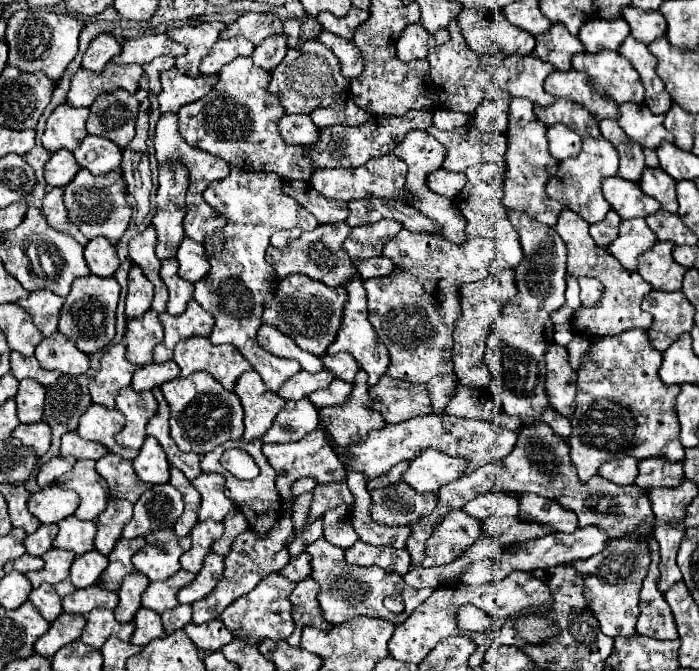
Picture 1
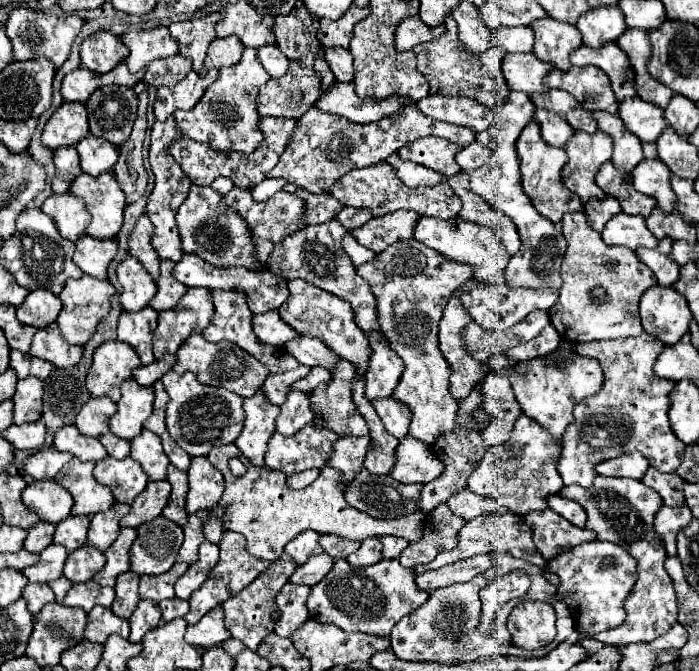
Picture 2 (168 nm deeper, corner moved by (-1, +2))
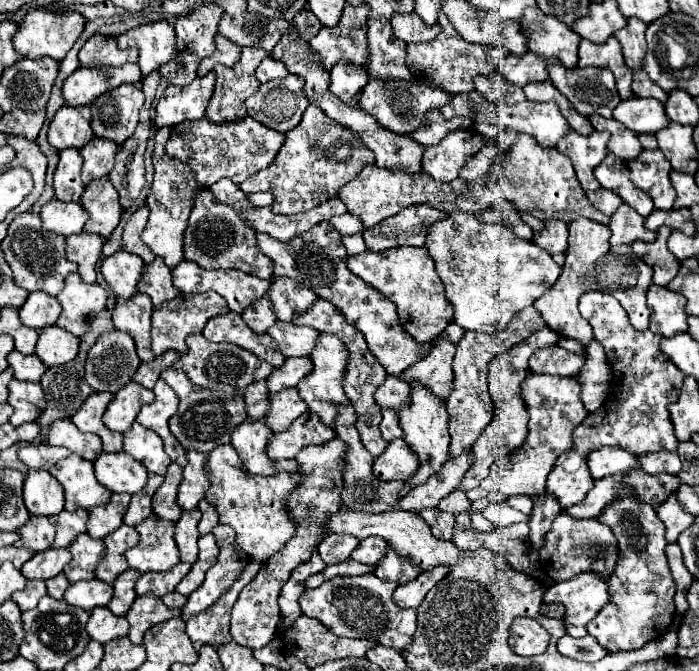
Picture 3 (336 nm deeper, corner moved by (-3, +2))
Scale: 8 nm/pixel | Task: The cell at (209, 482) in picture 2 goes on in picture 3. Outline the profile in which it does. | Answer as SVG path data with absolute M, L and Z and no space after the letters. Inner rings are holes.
M190 450L186 452L186 458L188 464L184 466L184 480L178 488L178 506L182 510L192 510L208 490L208 476L204 474L204 462L208 456Z

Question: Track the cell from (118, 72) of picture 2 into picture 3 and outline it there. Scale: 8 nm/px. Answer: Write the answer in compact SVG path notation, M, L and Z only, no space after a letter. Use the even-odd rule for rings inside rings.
M138 64L122 66L122 68L84 68L80 66L74 70L62 86L62 94L70 106L88 106L92 104L100 94L108 92L112 86L120 86L122 82L136 82L140 80L140 68Z

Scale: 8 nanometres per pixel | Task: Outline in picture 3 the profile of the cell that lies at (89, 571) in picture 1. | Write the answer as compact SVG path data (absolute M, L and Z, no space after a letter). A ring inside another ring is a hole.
M78 534L76 540L68 546L72 560L64 568L64 574L70 582L80 582L80 580L92 580L94 570L104 556L104 542L90 538L88 534Z

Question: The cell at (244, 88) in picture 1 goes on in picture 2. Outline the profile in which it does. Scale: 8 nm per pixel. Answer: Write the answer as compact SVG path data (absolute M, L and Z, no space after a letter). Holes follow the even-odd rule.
M244 48L242 60L226 70L220 70L220 76L214 84L208 86L206 94L202 96L202 102L194 106L194 110L178 110L174 112L176 126L180 132L192 140L204 142L220 152L242 152L250 154L256 150L264 134L260 132L260 114L258 114L258 90L260 86L270 80L270 74L262 70L262 64L258 62L254 48Z

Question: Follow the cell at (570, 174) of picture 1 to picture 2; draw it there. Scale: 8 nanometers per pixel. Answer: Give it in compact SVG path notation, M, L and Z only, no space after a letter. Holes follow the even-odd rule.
M602 130L594 134L576 132L574 140L566 144L564 150L568 154L568 162L562 168L562 182L582 200L582 204L590 198L604 200L604 192L596 186L594 176L600 166L612 158L612 148L610 134Z

